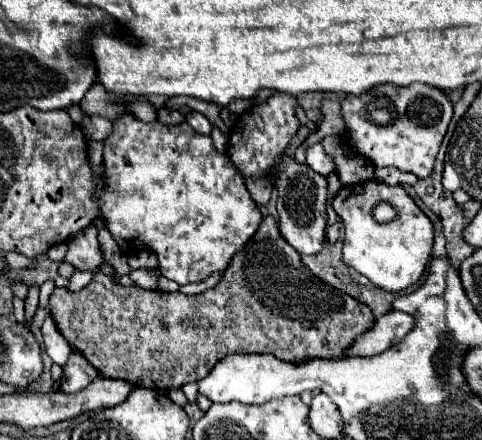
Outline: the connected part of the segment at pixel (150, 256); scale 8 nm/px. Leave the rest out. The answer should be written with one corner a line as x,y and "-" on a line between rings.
145,249
145,251
139,251
137,255
129,257
129,265
131,265
131,269
157,269
157,257
149,249

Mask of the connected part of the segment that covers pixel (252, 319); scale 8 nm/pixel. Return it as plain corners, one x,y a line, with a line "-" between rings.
267,215
259,227
259,231
255,233
255,237
233,257
233,261
229,263
227,271
223,273
221,281
213,287
213,289
207,289
199,295
183,295
181,291
177,293
167,293
167,291
147,291
147,289
141,289
139,285
133,285
133,287
123,287
123,285
117,285
113,283
113,279
105,273
97,273
87,287
83,287
81,291
77,291
75,295
65,291
65,289
59,289
55,287
55,291
51,293
51,301
49,301
49,309
51,309
51,315
55,317
57,321
57,327
61,331
61,335
67,339
67,343
71,347
77,347
83,357
105,377
111,377
111,379
123,379
127,383
131,383
133,387
149,387
149,389
175,389
175,387
183,387
185,383
191,383
191,381
201,381
203,377
207,377
207,373
211,373
211,369
217,365
217,361
221,361
223,357
231,355
231,353
273,353
277,359
281,361
291,361
291,363
299,363
299,361
305,361
305,359
313,359
313,357
321,357
321,359
337,359
339,355
343,355
343,349
347,345
351,345
351,341
355,341
357,335
365,333
367,329
371,329
373,325
373,313
369,311
367,305
355,301
353,297
329,287
327,283
319,281
303,263
301,263
301,257
299,253
281,237
277,225
275,225
275,219
271,215

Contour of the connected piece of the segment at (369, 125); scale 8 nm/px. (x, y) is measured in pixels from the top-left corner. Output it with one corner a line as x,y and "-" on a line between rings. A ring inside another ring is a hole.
381,83
367,93
347,95
341,101
341,117
347,127
349,145
375,167
397,167
399,171
409,171
425,179
433,171
441,139
453,117
453,103
445,91
433,85
411,83
399,87

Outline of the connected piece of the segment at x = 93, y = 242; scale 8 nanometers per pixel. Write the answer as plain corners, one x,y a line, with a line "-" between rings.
85,229
79,235
71,237
69,249
65,255
65,261
69,261
73,267
83,269
83,271
97,271
105,261
97,243
97,229

